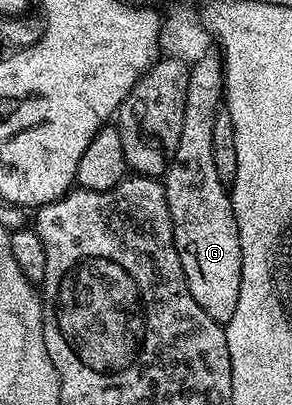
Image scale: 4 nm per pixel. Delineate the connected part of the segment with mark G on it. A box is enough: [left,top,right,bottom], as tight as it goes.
[164,52,242,324]

